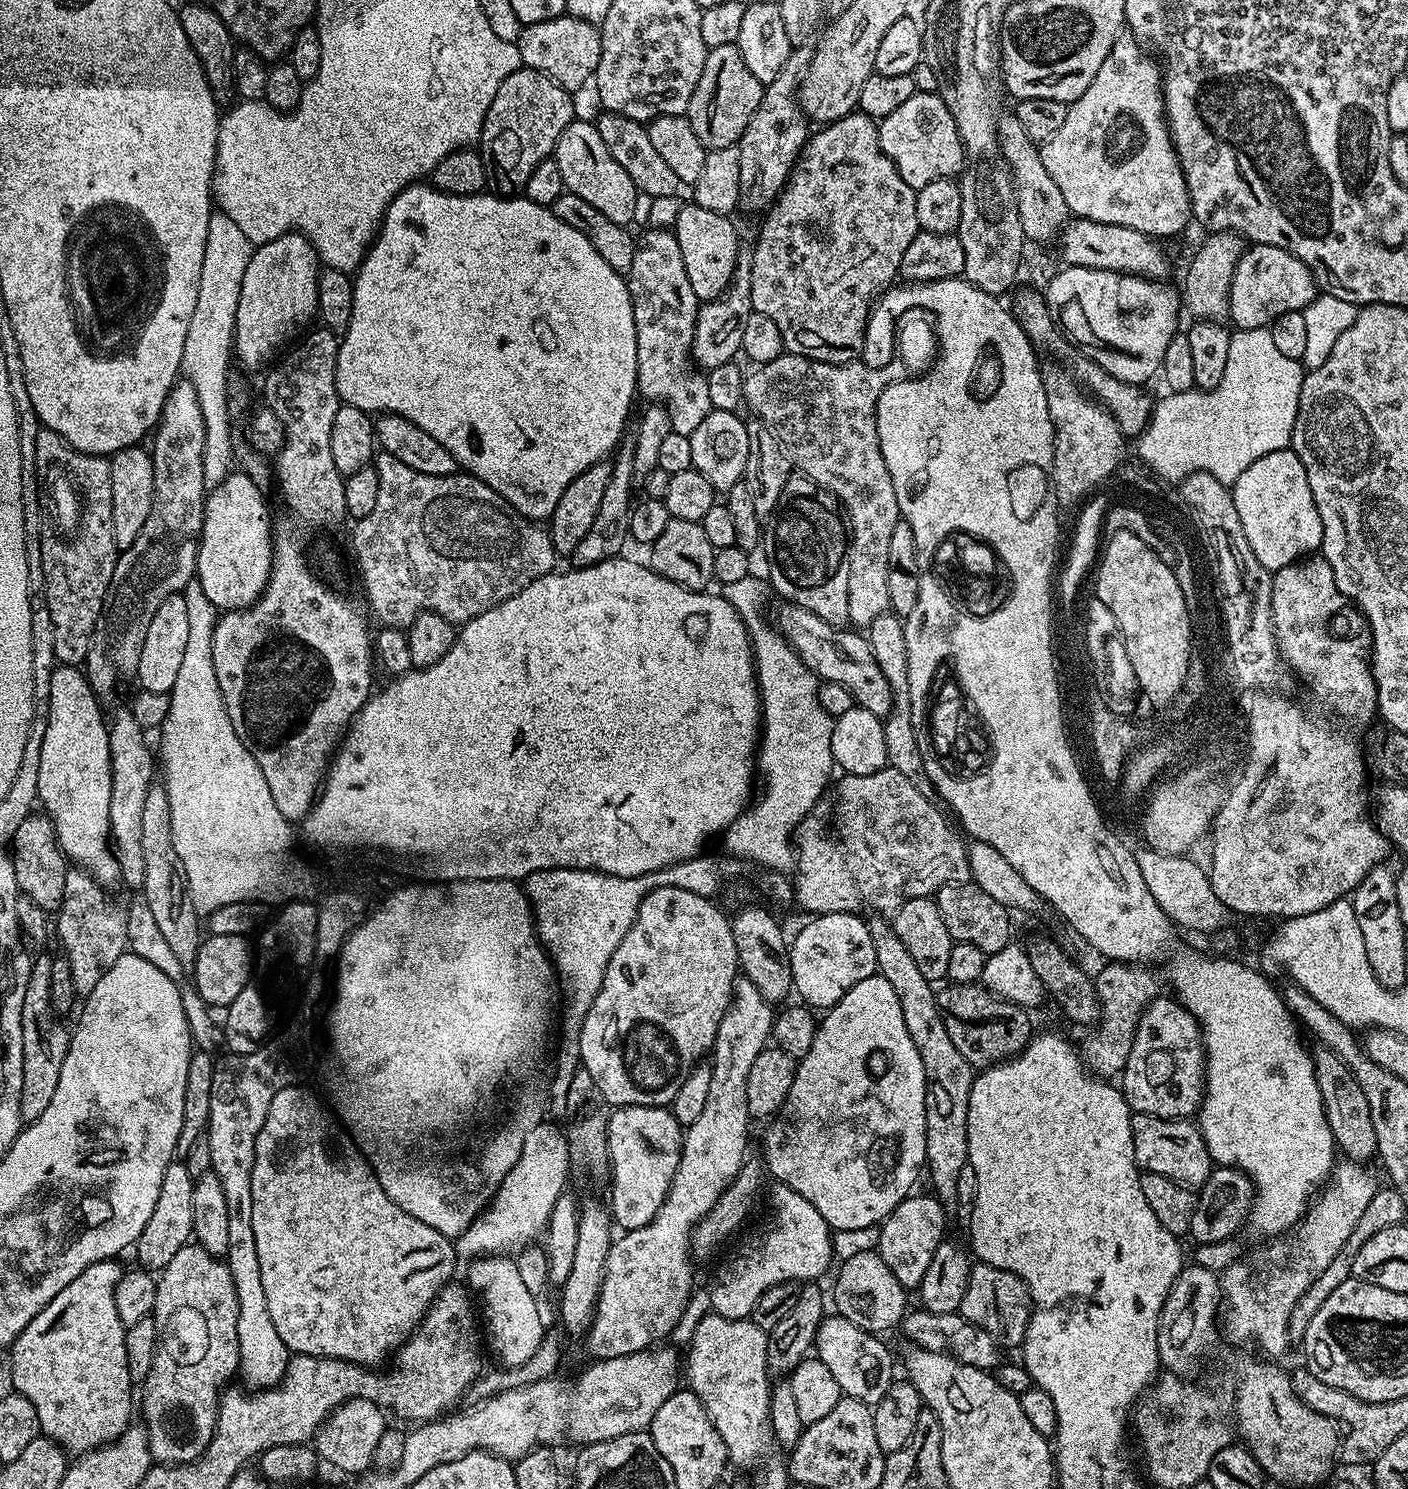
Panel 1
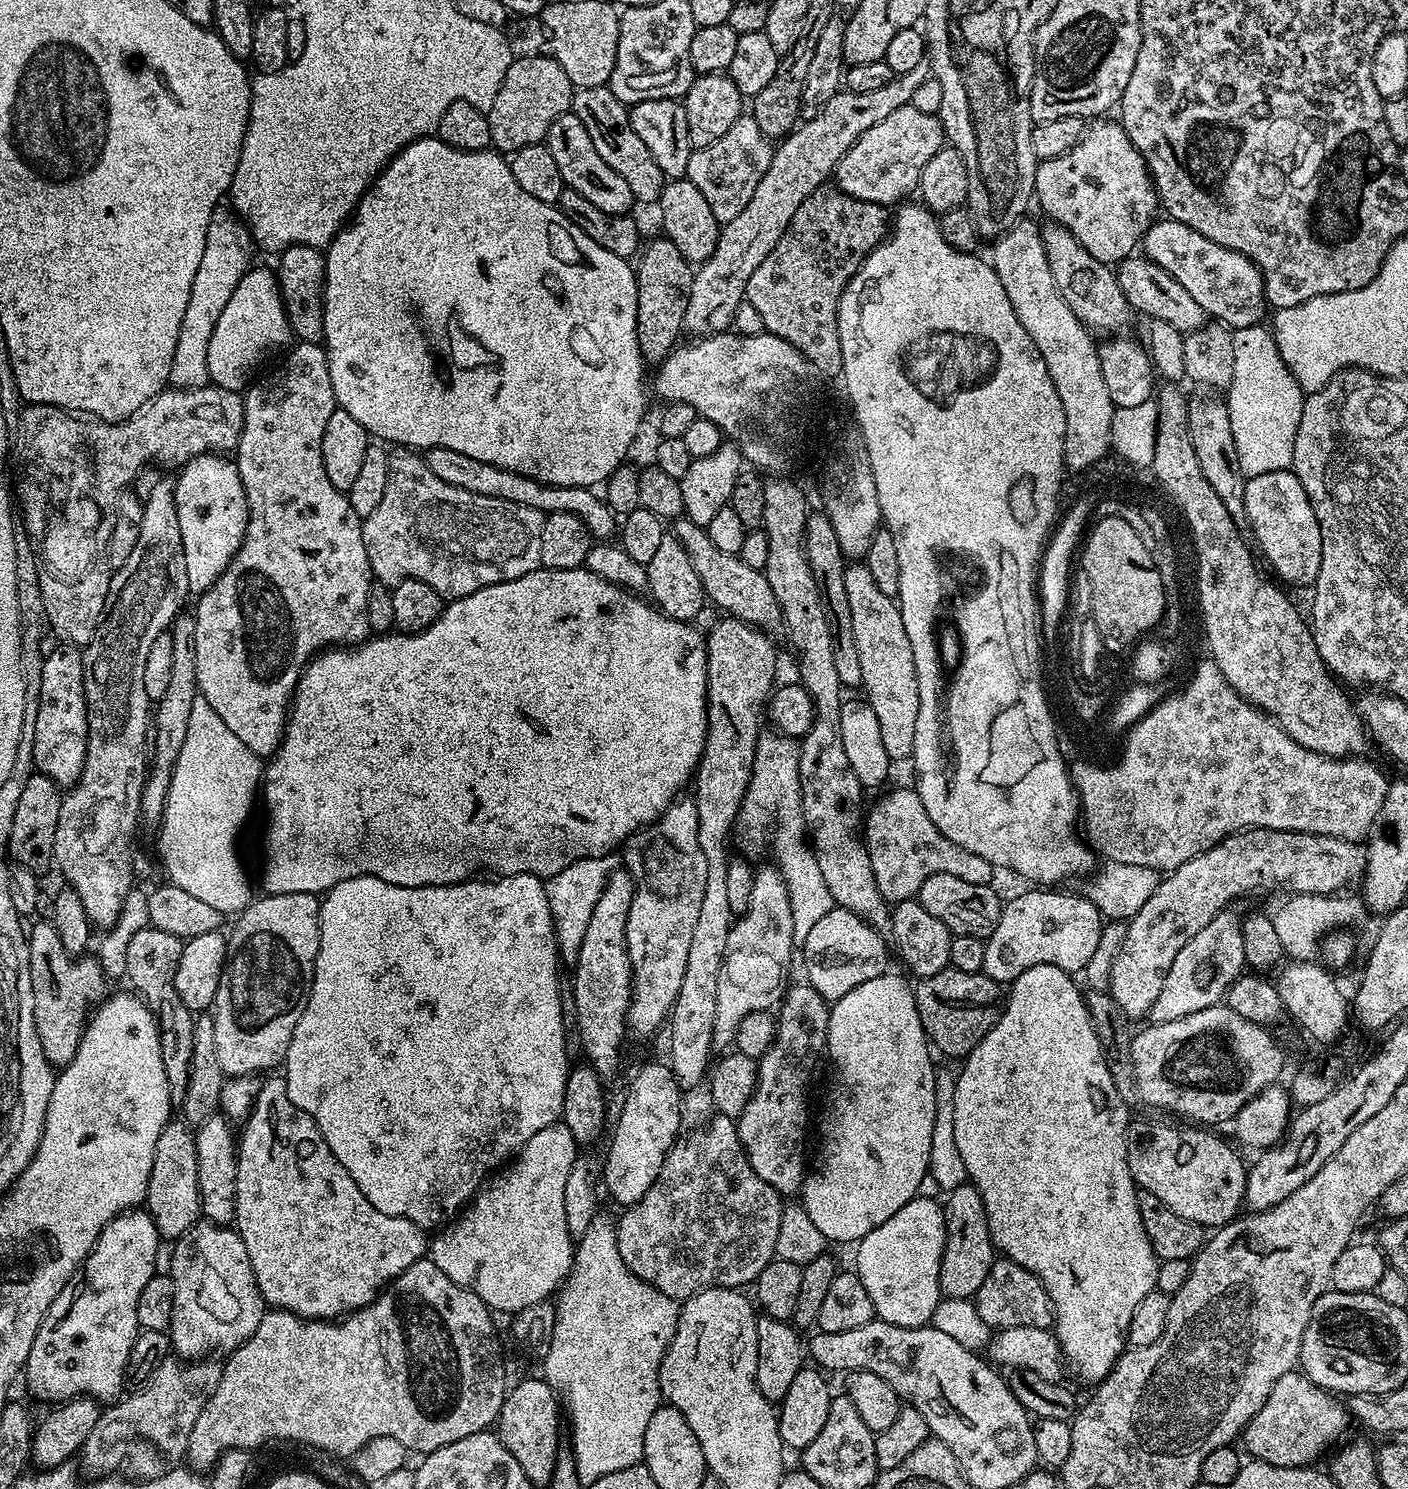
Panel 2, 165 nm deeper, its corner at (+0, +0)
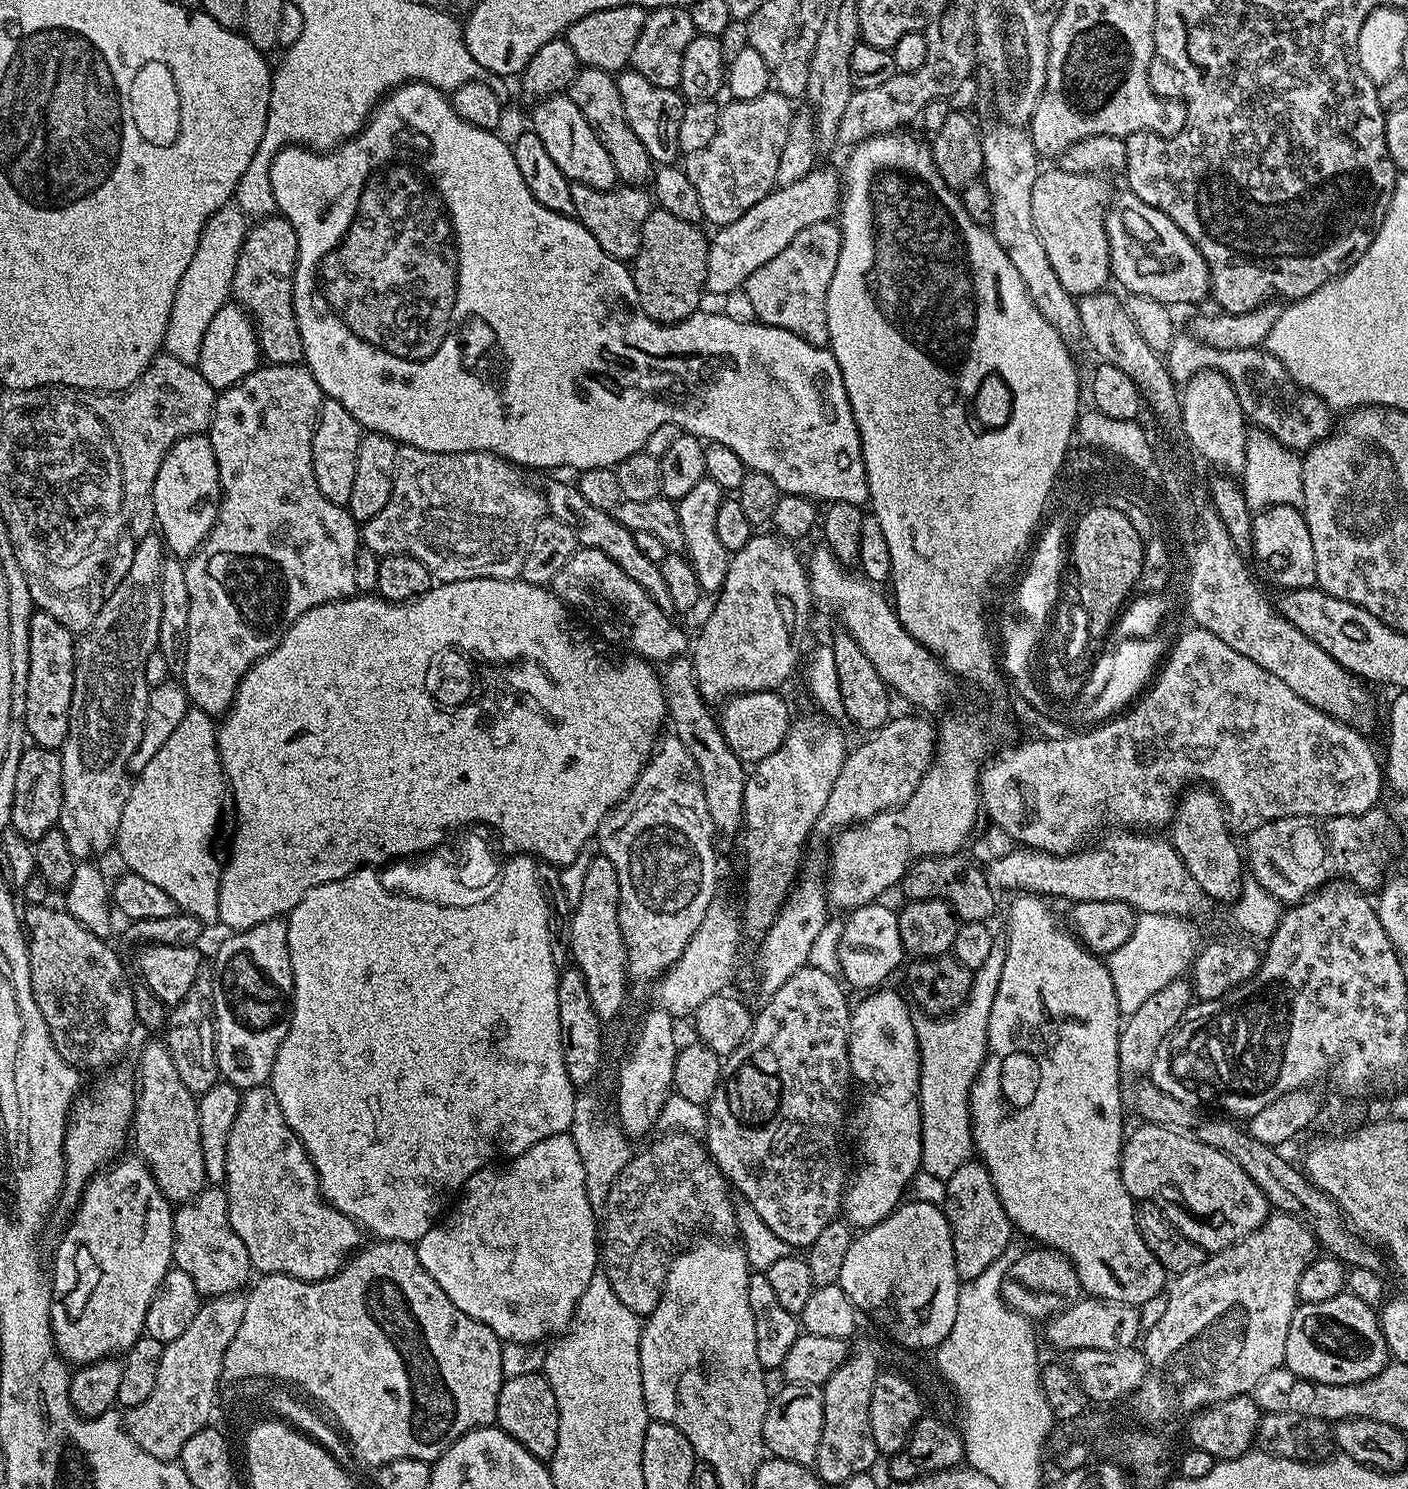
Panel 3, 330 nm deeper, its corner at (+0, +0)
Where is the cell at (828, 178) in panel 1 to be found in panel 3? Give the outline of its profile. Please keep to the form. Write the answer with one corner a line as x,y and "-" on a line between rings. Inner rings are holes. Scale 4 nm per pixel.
832,220
814,222
814,226
806,226
802,234
797,234
794,242
782,250
766,266
758,266
754,274
744,284
746,294
750,294
750,303
754,306
754,314
761,324
769,324
775,328
790,330
790,334
798,334
806,342
816,348
823,348
828,344
828,315
826,314
826,298
830,290
830,278
834,278
834,266
838,266
840,253
840,226

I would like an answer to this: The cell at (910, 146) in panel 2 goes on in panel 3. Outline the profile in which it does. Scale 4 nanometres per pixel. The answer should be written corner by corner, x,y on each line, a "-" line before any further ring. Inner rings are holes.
817,166
806,178
794,182
785,188
773,188
758,206
750,206
738,222
717,227
716,237
708,242
708,265
706,266
705,289
713,292
716,298
722,298
735,288
743,288
744,284
758,270
758,266
766,266
770,258
782,254
790,242
794,242
797,234
802,234
806,226
814,226
814,222
832,220
840,211
840,193
842,176
832,168

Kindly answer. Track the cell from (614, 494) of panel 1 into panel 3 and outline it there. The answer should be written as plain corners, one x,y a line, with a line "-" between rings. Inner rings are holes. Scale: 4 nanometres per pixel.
659,206
653,207
646,222
642,222
638,254
630,267
642,310
659,324
677,324
701,307
700,292
705,291
709,242
702,229
700,224
674,218
674,214

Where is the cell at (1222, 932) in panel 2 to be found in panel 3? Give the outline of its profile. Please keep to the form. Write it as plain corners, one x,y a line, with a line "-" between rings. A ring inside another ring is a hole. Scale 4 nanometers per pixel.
1181,978
1170,982
1170,986
1162,986
1158,994
1154,994
1149,1001
1142,1002
1142,1006
1138,1006
1138,1010
1134,1010
1134,1014
1123,1021
1118,1038
1118,1062
1125,1077
1144,1078
1151,1073
1158,1046
1177,1028
1186,1010
1192,1007
1193,1003
1194,993
1191,983

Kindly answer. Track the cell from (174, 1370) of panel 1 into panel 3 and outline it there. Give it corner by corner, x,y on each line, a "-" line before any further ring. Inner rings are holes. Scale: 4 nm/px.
206,1186
187,1204
175,1209
172,1218
172,1258
175,1267
186,1270
186,1274
194,1278
198,1290
208,1298
239,1293
240,1287
249,1283
248,1272
253,1271
253,1266
246,1254
246,1246
242,1246
242,1238
238,1238
238,1234
234,1234
234,1226
230,1226
228,1194
223,1187

